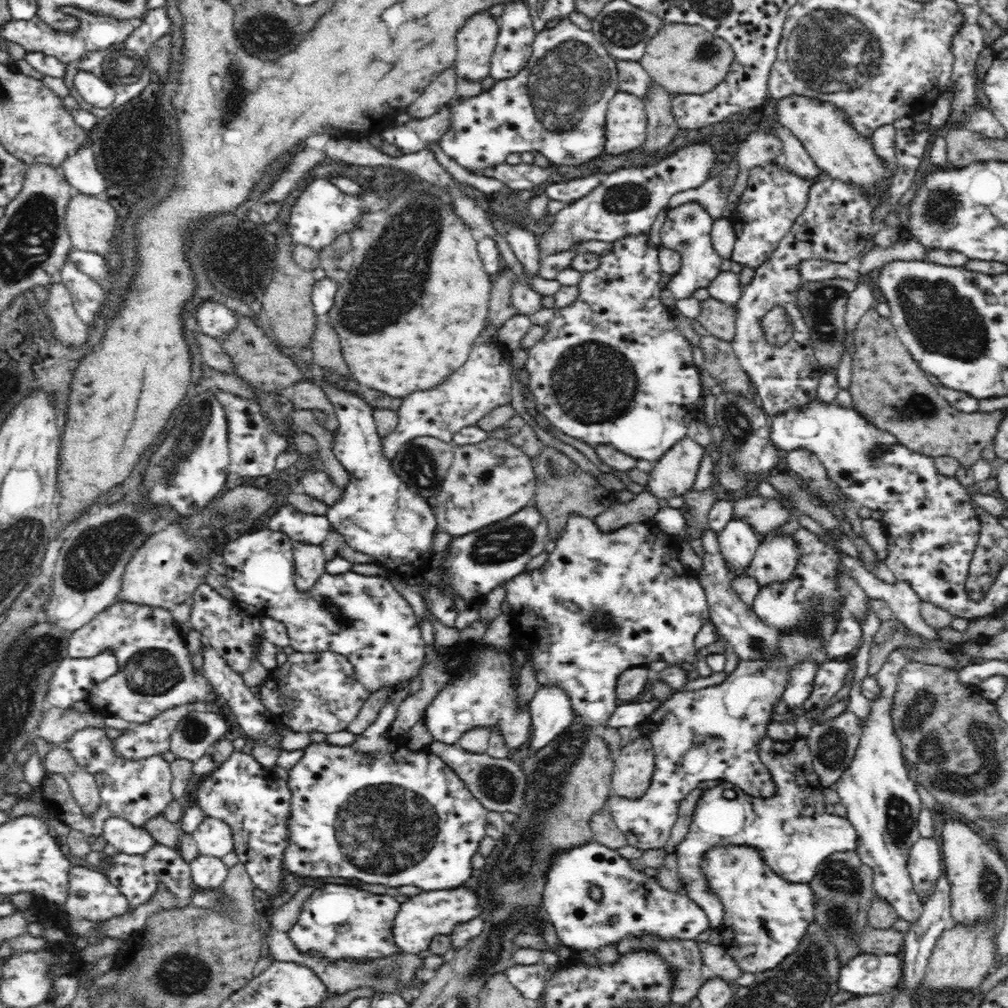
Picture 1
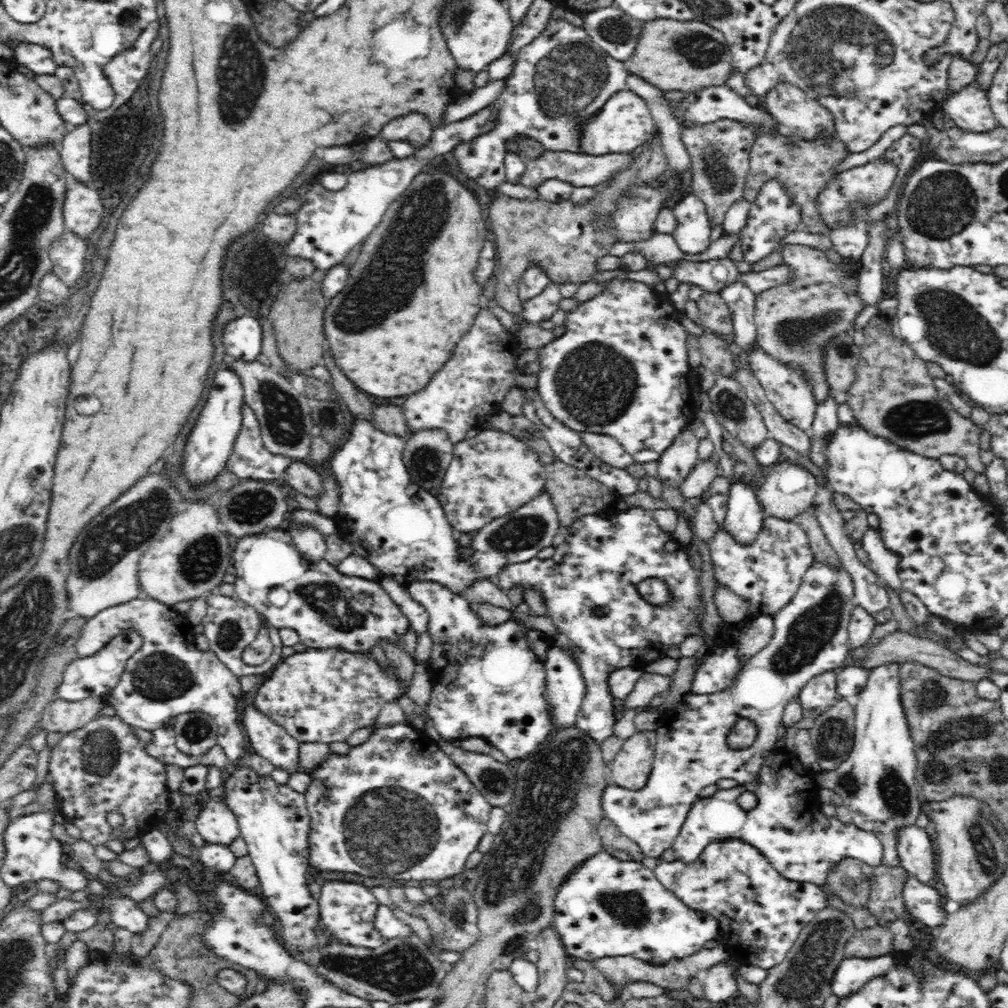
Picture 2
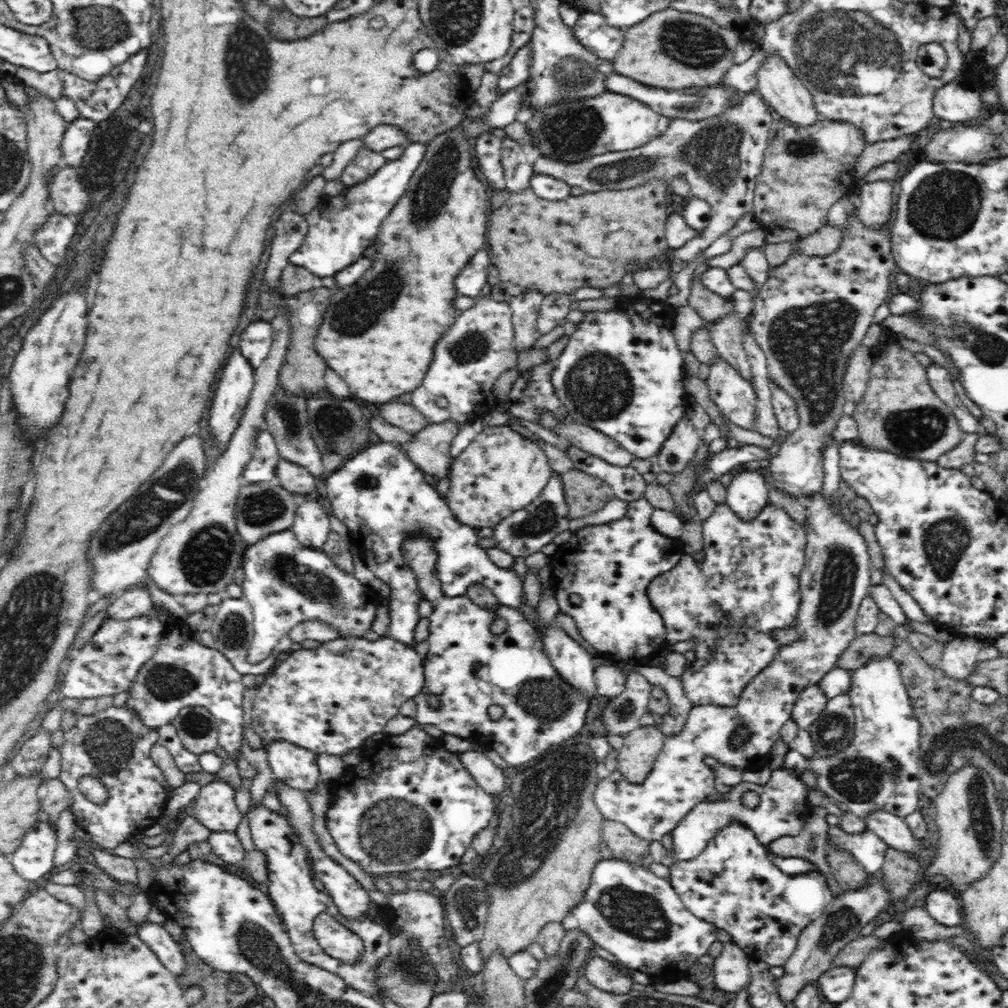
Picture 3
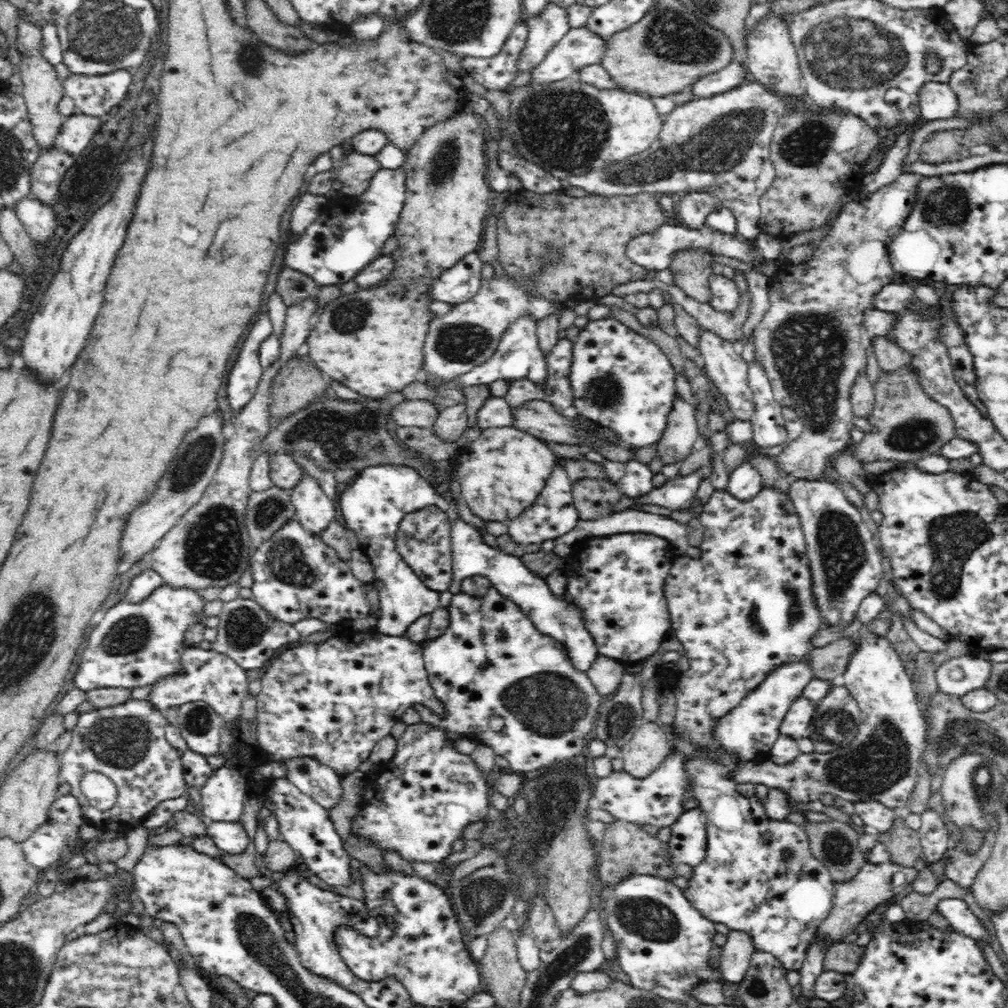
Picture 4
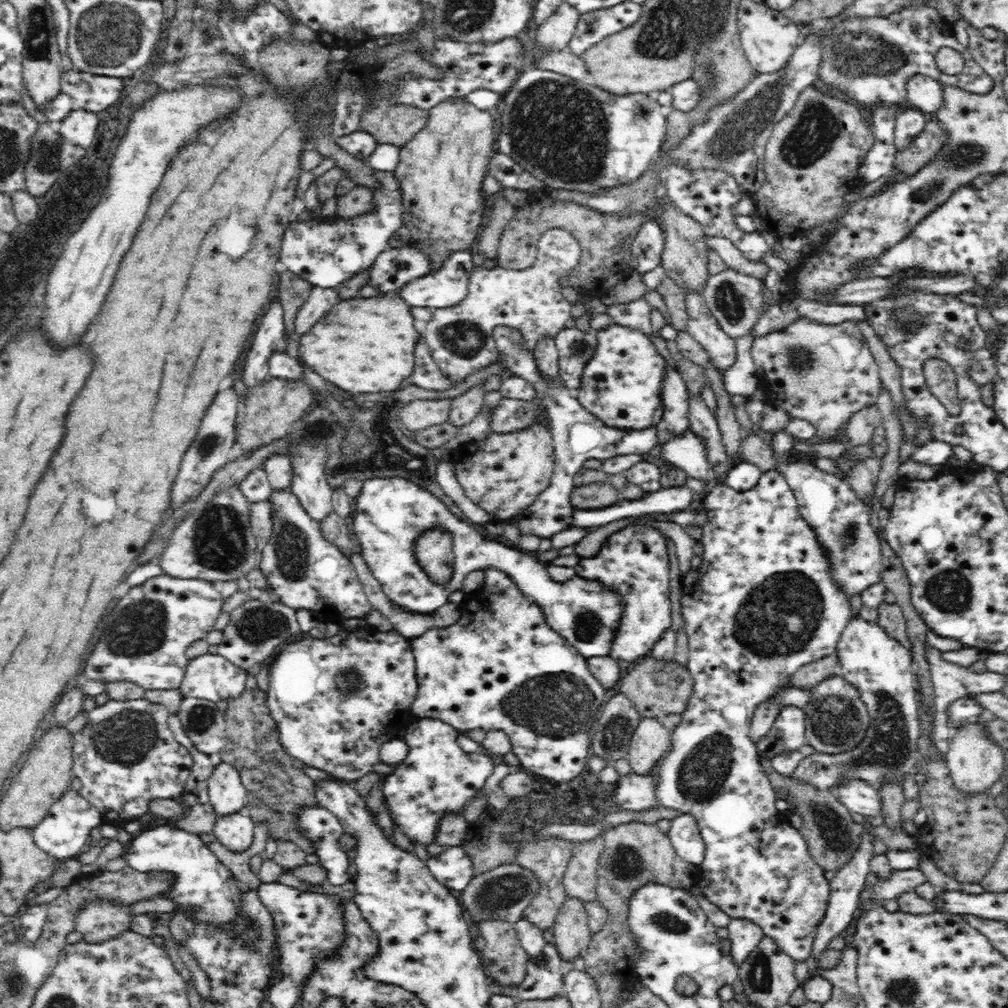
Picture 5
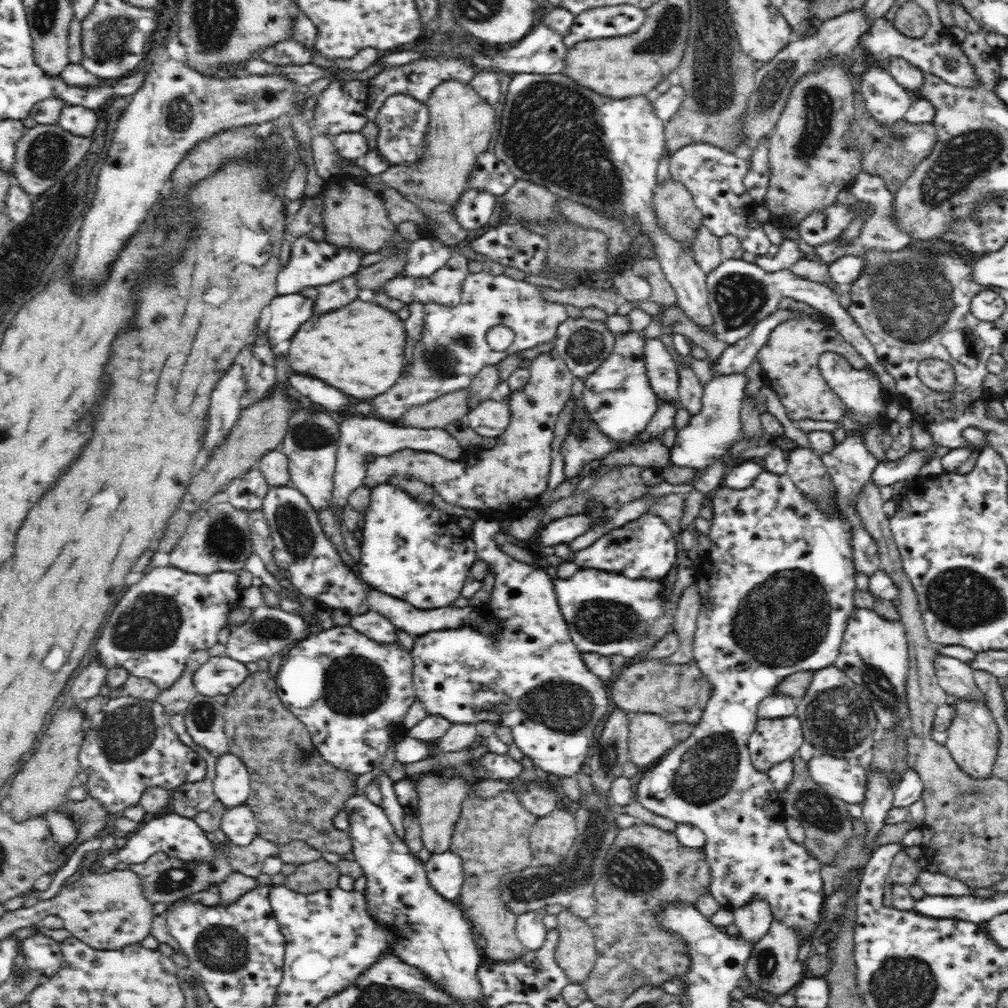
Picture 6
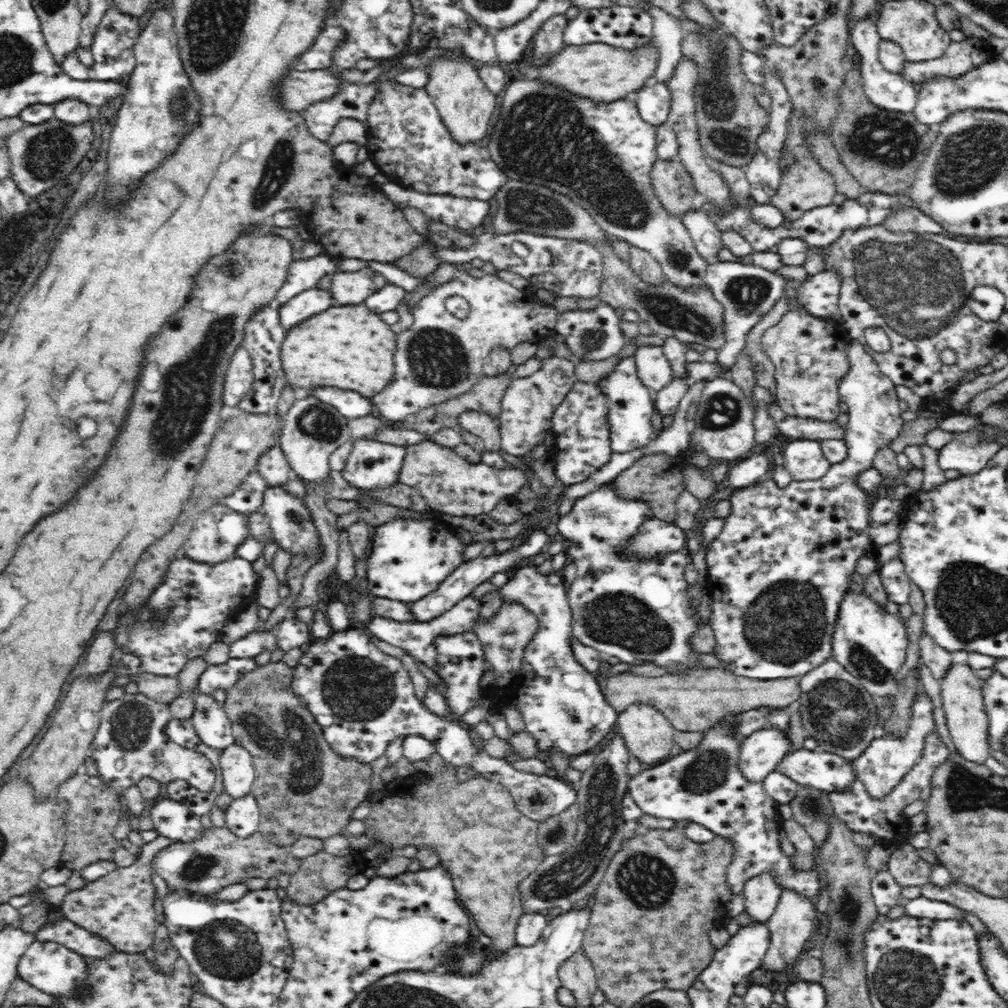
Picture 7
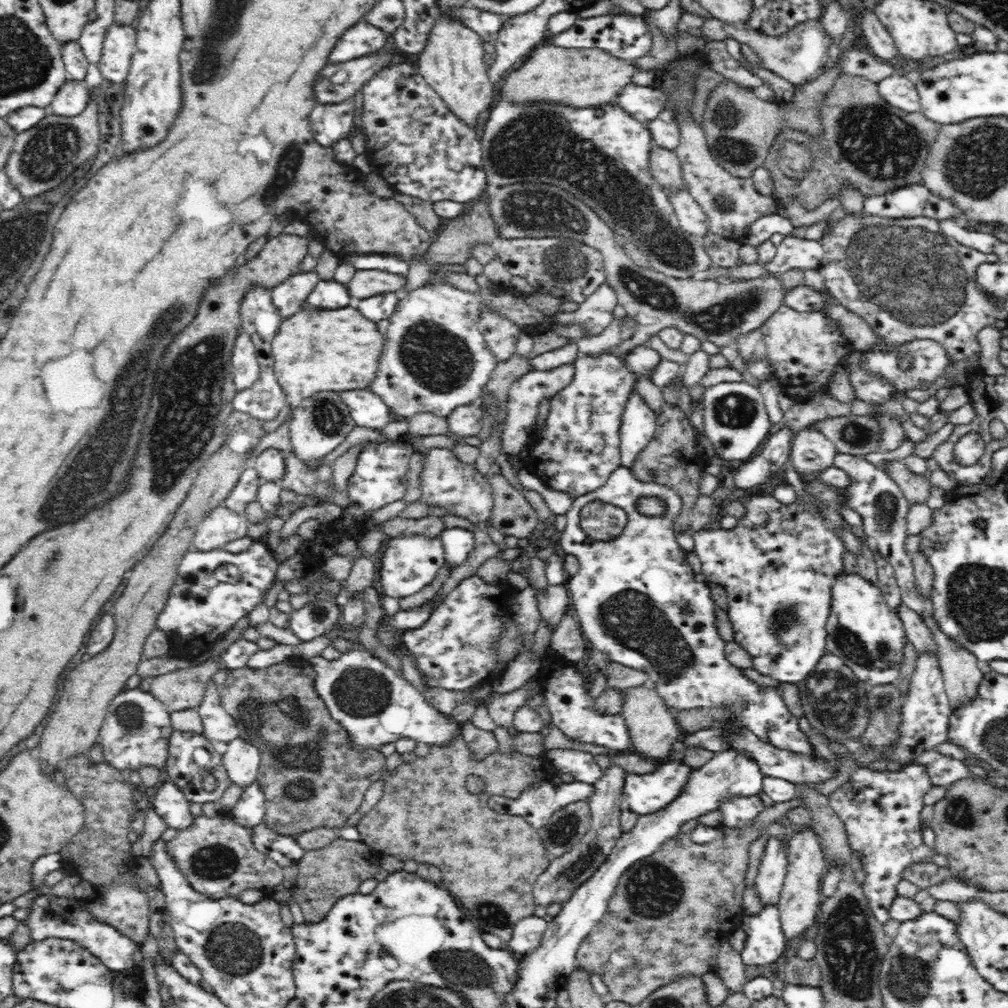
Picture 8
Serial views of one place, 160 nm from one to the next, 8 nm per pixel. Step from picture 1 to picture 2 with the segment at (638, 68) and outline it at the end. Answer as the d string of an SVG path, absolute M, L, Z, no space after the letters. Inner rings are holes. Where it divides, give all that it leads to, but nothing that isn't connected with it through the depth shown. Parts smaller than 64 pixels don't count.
M630 72L626 83L628 91L647 102L662 139L662 153L666 155L668 167L672 168L675 174L684 175L684 172L691 169L691 159L684 143L681 142L682 126L668 101L670 95L664 94L656 86Z

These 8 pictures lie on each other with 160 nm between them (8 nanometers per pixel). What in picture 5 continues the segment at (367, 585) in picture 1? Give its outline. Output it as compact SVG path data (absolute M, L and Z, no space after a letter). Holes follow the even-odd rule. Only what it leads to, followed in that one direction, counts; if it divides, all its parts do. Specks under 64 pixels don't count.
M284 489L282 491L274 490L269 500L272 501L274 509L272 518L274 534L259 553L260 560L257 566L266 579L263 598L271 600L270 596L275 595L277 601L274 602L280 602L295 611L304 609L312 611L319 619L328 619L334 616L342 616L346 619L365 618L372 606L349 558L335 544L325 539L321 525L309 516L299 504L296 495L284 492ZM334 560L336 560L336 572L320 572L320 568L318 568L320 562L322 562L322 566L324 566L324 562L330 566L330 562L334 562Z

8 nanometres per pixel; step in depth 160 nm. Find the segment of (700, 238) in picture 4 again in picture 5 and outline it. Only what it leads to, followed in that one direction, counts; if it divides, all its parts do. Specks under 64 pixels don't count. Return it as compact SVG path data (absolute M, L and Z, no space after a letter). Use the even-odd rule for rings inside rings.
M671 164L665 171L665 188L668 198L676 204L678 210L690 215L708 236L727 238L734 243L734 246L742 252L742 255L758 265L758 260L764 258L769 248L766 240L760 232L744 232L736 227L734 223L734 212L730 211L730 206L734 206L740 198L738 183L732 175L724 171L698 169L688 171L686 167ZM657 222L644 223L631 241L631 266L642 274L661 266L665 233Z

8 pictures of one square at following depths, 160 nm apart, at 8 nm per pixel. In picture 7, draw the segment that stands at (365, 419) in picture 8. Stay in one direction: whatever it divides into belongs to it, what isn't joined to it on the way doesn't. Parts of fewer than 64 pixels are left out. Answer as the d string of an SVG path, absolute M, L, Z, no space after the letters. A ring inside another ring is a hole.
M320 386L320 388L311 388L309 396L320 399L320 402L330 404L346 418L360 418L360 416L366 416L372 412L371 399L360 395L358 392L352 392L352 390Z

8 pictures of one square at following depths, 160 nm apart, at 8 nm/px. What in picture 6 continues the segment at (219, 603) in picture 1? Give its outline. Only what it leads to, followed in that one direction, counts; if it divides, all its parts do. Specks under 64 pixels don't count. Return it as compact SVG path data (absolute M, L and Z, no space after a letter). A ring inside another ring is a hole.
M262 604L250 608L250 616L246 618L246 622L240 622L231 628L230 639L226 642L224 652L226 657L246 664L256 662L259 658L269 659L280 650L286 650L288 646L294 646L308 636L307 622L302 614L284 611L279 606Z

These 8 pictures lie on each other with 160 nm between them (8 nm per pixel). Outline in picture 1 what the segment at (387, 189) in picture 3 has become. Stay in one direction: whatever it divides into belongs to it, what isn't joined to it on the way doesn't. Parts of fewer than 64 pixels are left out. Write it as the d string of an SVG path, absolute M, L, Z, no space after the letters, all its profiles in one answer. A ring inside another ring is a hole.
M326 174L314 179L298 196L290 210L289 233L294 244L304 244L314 250L322 250L328 246L338 234L349 232L362 218L364 210L378 208L378 192L367 192L361 197L349 196L336 185L327 181Z

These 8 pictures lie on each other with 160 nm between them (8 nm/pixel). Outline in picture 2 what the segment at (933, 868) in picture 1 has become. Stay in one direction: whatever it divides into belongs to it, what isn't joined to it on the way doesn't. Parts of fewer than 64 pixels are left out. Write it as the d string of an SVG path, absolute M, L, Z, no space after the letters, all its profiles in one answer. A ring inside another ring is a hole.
M918 825L902 827L896 835L896 849L901 866L913 878L930 884L935 874L936 853L925 829Z

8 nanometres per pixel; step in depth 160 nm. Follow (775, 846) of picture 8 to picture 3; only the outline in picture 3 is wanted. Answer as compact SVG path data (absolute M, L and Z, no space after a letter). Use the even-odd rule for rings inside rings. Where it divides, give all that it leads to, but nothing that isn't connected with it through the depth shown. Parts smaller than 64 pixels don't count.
M730 941L722 945L723 950L720 956L715 958L713 966L714 979L712 987L724 993L738 993L745 985L750 985L752 975L754 974L754 966L751 965L744 950L734 942Z

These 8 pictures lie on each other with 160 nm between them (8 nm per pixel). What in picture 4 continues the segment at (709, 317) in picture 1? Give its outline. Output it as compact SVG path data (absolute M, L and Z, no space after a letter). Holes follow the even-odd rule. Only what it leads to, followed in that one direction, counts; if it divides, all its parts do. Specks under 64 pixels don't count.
M680 251L669 266L674 274L675 284L686 296L708 306L712 303L709 278L713 270L710 262L710 253Z

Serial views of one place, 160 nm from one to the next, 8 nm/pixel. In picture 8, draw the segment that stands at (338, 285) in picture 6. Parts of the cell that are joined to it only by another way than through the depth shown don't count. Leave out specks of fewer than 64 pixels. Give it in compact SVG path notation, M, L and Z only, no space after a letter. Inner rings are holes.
M356 269L352 279L344 286L348 290L352 290L354 298L370 298L370 296L386 292L401 293L404 284L406 284L406 279L396 274L390 274L383 270Z

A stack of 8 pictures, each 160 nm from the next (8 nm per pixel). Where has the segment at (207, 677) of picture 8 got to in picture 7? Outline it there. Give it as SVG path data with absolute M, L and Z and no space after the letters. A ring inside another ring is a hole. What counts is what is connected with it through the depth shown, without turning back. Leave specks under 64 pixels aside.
M139 673L134 676L133 680L142 695L146 695L146 697L159 703L172 702L179 694L179 679L177 677Z

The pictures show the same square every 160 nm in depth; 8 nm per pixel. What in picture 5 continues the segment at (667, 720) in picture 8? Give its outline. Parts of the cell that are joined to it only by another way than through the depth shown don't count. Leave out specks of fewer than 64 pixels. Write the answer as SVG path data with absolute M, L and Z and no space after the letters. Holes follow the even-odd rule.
M643 717L633 732L625 756L631 772L640 776L649 775L671 746L671 730L656 718Z

